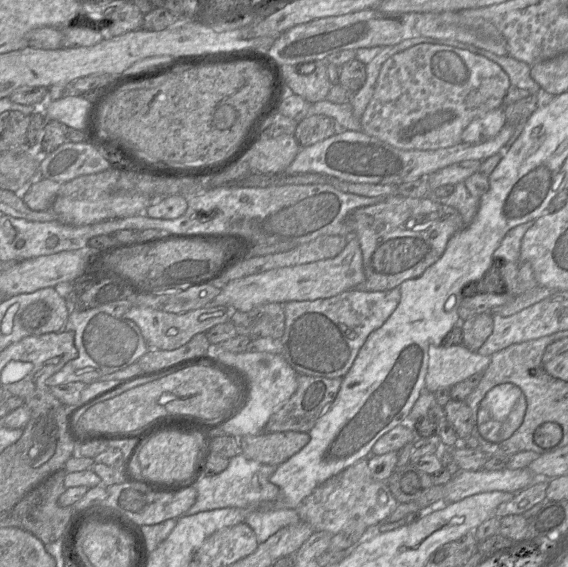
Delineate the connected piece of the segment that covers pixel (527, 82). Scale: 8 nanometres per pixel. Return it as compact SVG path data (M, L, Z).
M441 39L441 44L467 50L497 63L508 75L512 85L526 89L530 94L541 94L539 85L531 78L531 66L509 55L498 56L490 51L477 48L471 44L461 43L454 39Z

